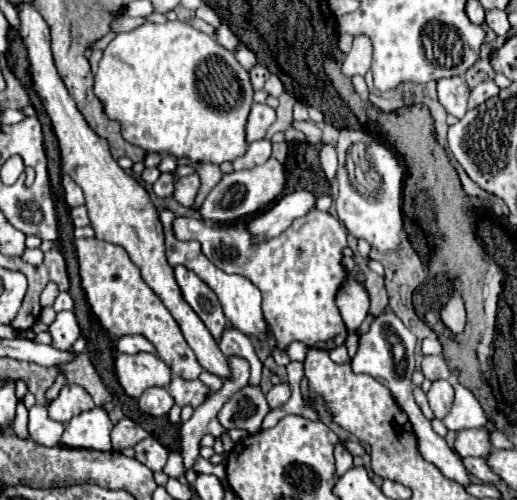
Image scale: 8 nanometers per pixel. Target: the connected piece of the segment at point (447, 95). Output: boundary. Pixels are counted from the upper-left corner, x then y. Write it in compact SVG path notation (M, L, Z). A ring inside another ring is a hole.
M462 76L458 78L444 78L438 80L438 98L440 104L446 108L448 114L462 118L466 114L466 104L468 104L468 86Z

